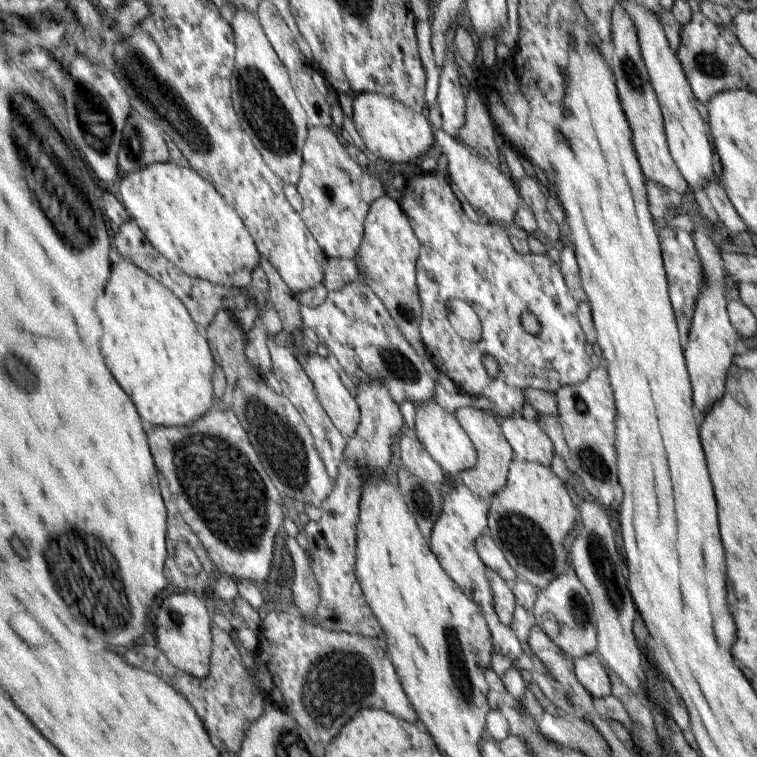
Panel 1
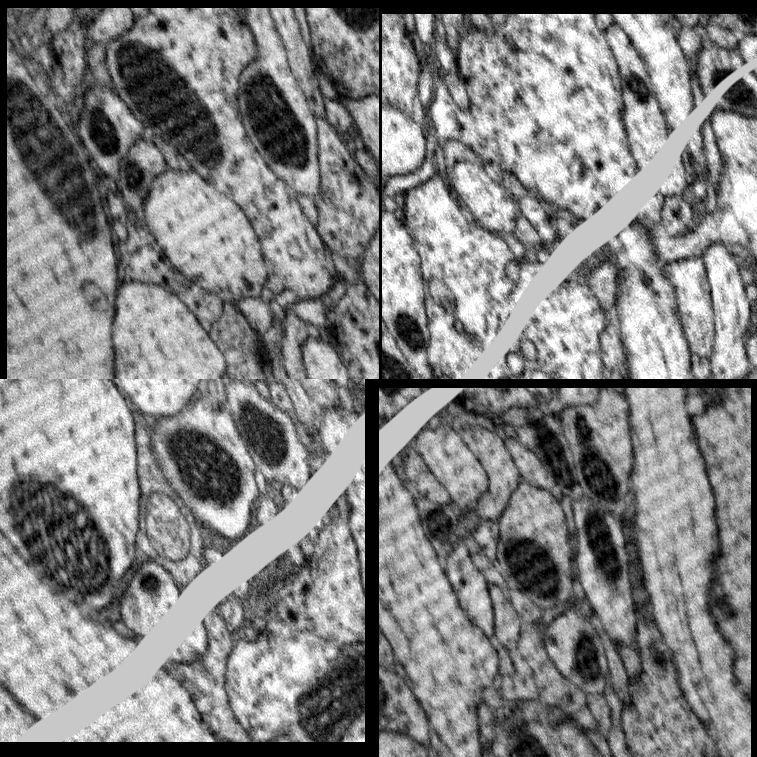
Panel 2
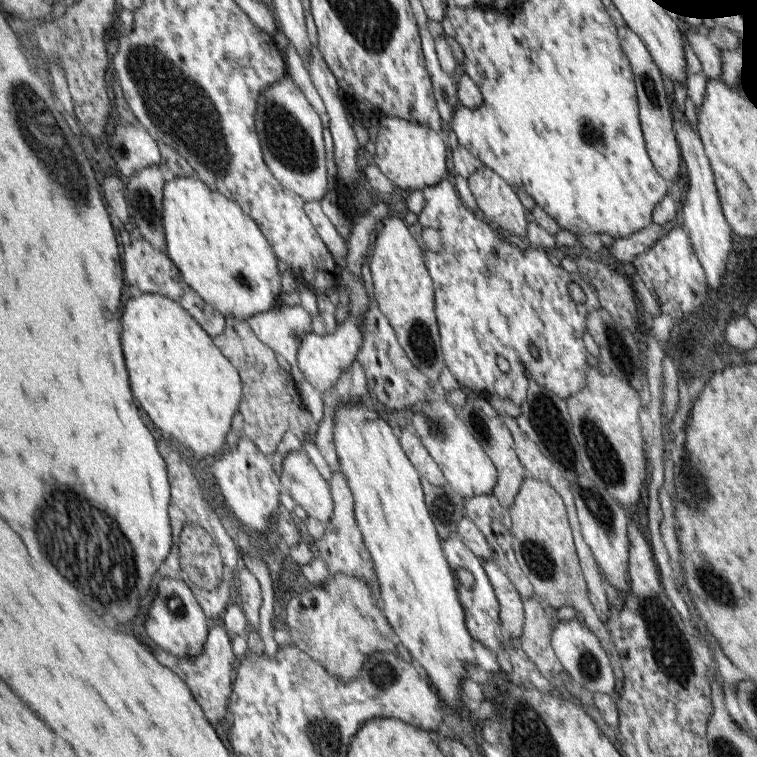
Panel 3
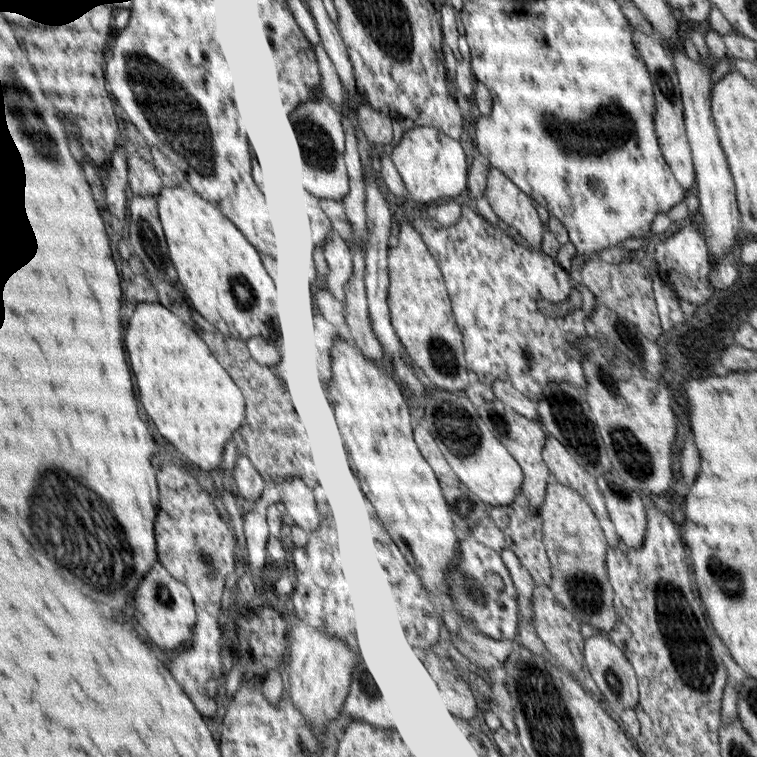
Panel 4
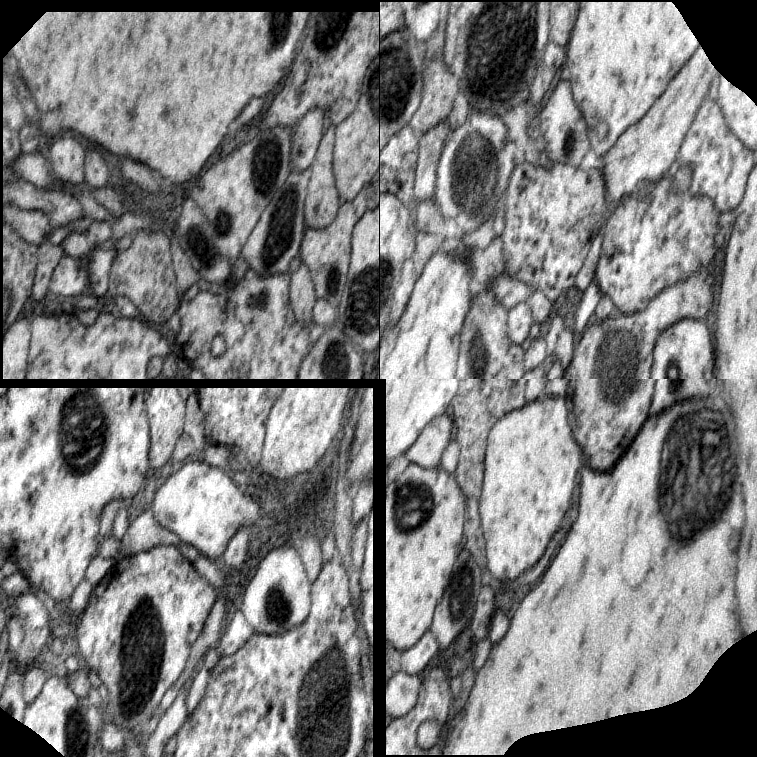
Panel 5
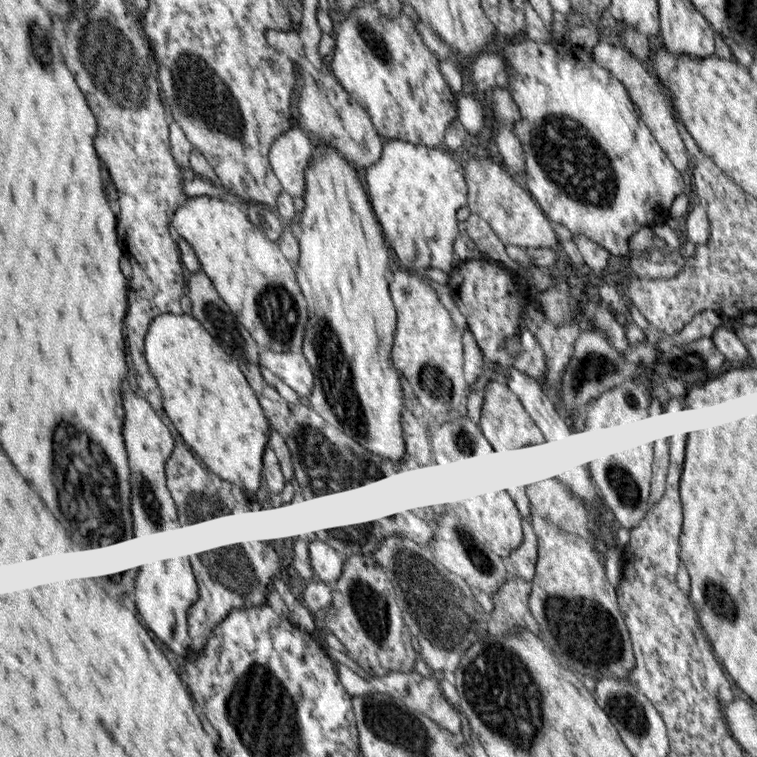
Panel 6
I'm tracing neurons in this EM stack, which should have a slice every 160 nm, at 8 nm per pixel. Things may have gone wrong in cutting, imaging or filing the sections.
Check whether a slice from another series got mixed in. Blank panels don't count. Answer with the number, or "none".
none

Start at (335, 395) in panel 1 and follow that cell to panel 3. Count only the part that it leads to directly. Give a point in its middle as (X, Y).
(323, 358)

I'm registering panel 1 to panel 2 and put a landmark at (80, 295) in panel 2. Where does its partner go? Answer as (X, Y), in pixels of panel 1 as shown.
(76, 291)

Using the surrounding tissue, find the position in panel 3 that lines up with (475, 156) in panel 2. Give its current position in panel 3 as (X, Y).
(484, 155)

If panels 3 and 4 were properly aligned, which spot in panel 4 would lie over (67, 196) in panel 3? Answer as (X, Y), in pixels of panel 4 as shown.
(60, 198)

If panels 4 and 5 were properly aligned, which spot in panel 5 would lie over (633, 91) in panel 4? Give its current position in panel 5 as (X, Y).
(0, 431)

